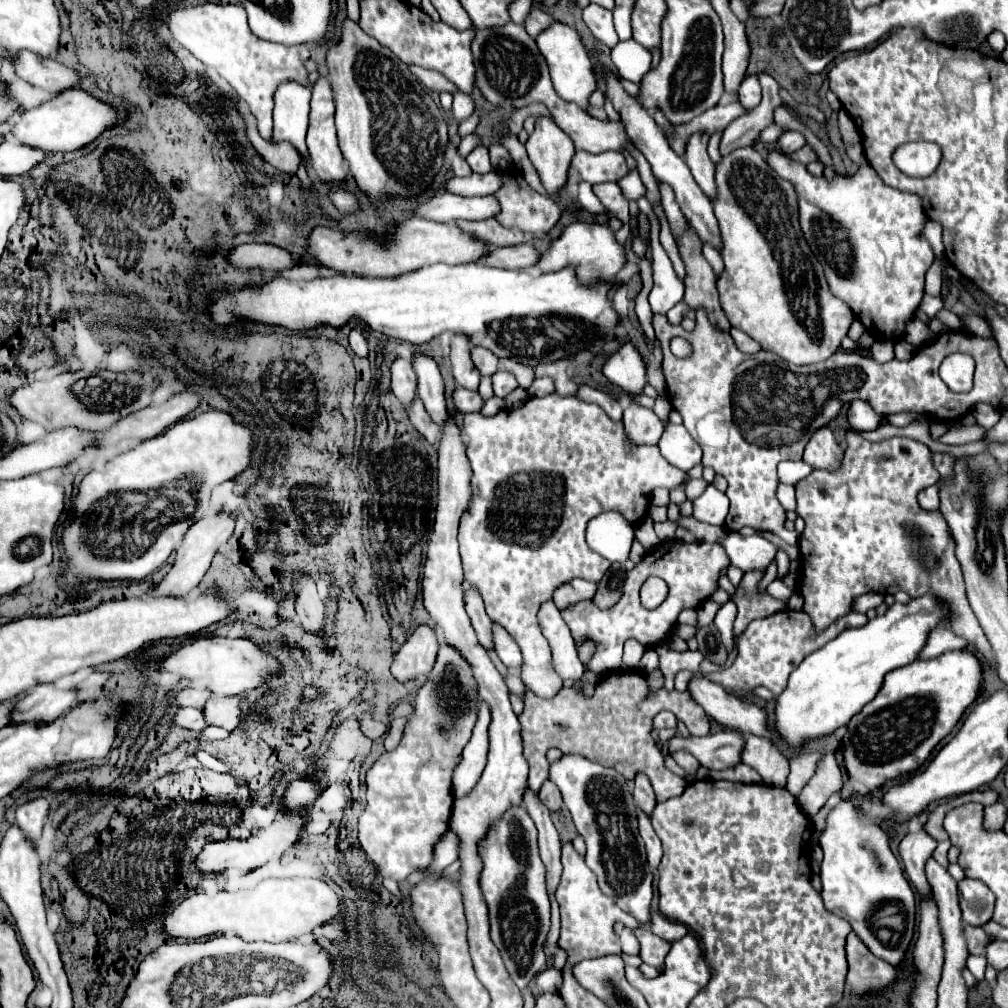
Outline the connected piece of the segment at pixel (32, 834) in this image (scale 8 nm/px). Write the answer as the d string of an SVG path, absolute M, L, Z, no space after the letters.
M38 798L28 804L22 804L16 810L16 826L20 826L20 830L26 834L28 842L32 846L38 846L38 840L40 840L42 828L44 828L44 820L48 816L48 808L50 808L48 800Z

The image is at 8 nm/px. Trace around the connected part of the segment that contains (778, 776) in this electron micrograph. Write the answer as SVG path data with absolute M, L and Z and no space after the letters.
M752 734L744 736L748 742L744 748L744 764L752 766L762 776L764 784L784 788L788 778L788 760L766 738L756 738Z

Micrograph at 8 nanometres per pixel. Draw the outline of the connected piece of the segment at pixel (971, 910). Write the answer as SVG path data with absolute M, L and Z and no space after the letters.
M964 878L958 884L960 892L960 906L962 906L962 920L968 926L978 926L982 928L994 912L994 894L976 880Z

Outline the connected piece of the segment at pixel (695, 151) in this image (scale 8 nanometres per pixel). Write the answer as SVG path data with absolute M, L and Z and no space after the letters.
M694 134L688 140L688 150L686 150L686 162L694 174L694 180L698 182L698 186L704 190L704 194L710 200L718 198L718 190L716 190L716 180L714 180L714 162L710 160L708 152L708 134Z

